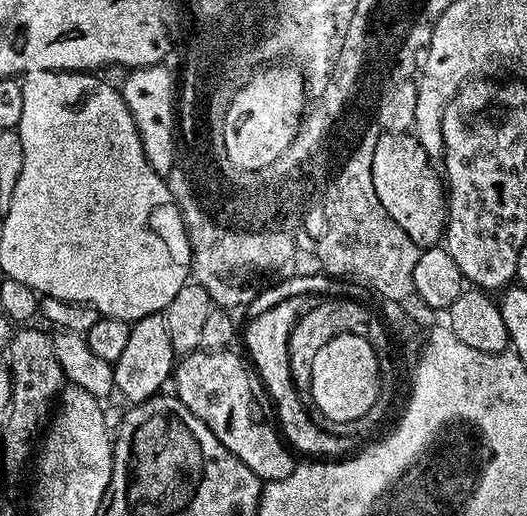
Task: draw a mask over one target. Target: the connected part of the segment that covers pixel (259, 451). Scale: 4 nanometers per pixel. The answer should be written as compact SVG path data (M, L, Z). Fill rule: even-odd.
M219 349L213 353L197 351L181 356L174 369L174 396L194 415L198 415L198 419L202 419L202 423L206 423L206 427L214 431L218 443L222 443L226 451L242 459L242 463L246 463L246 467L250 467L250 471L254 471L254 475L258 475L261 482L286 479L286 475L290 475L296 469L297 458L286 444L274 420L274 410L271 401L268 400L268 394L264 391L264 384L246 364L245 358L241 354L240 358L232 352L228 349Z

